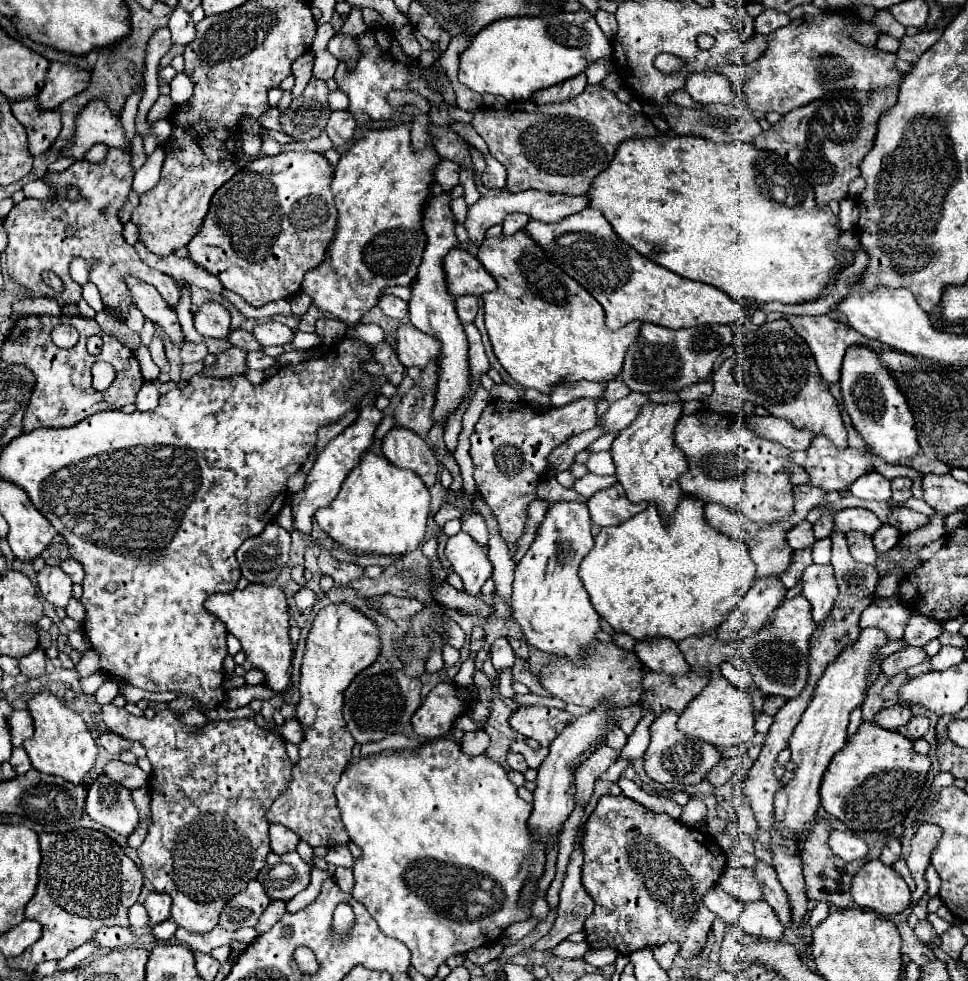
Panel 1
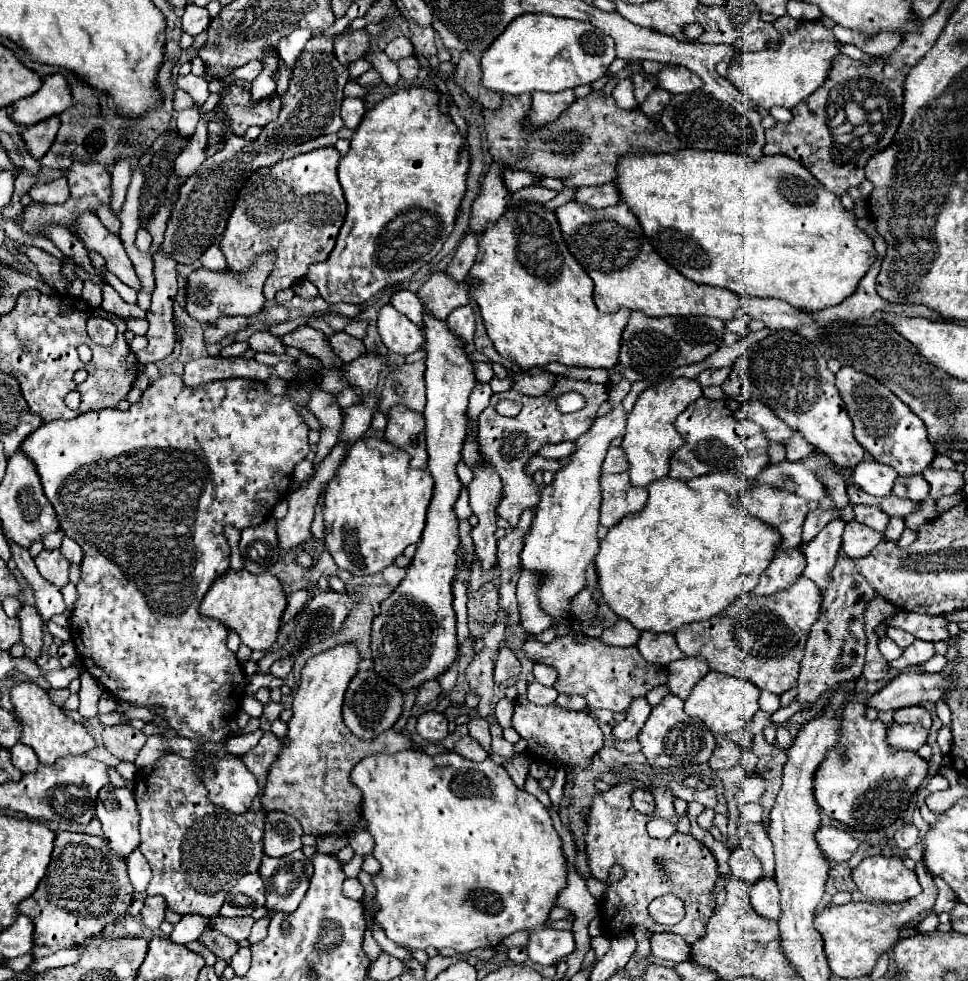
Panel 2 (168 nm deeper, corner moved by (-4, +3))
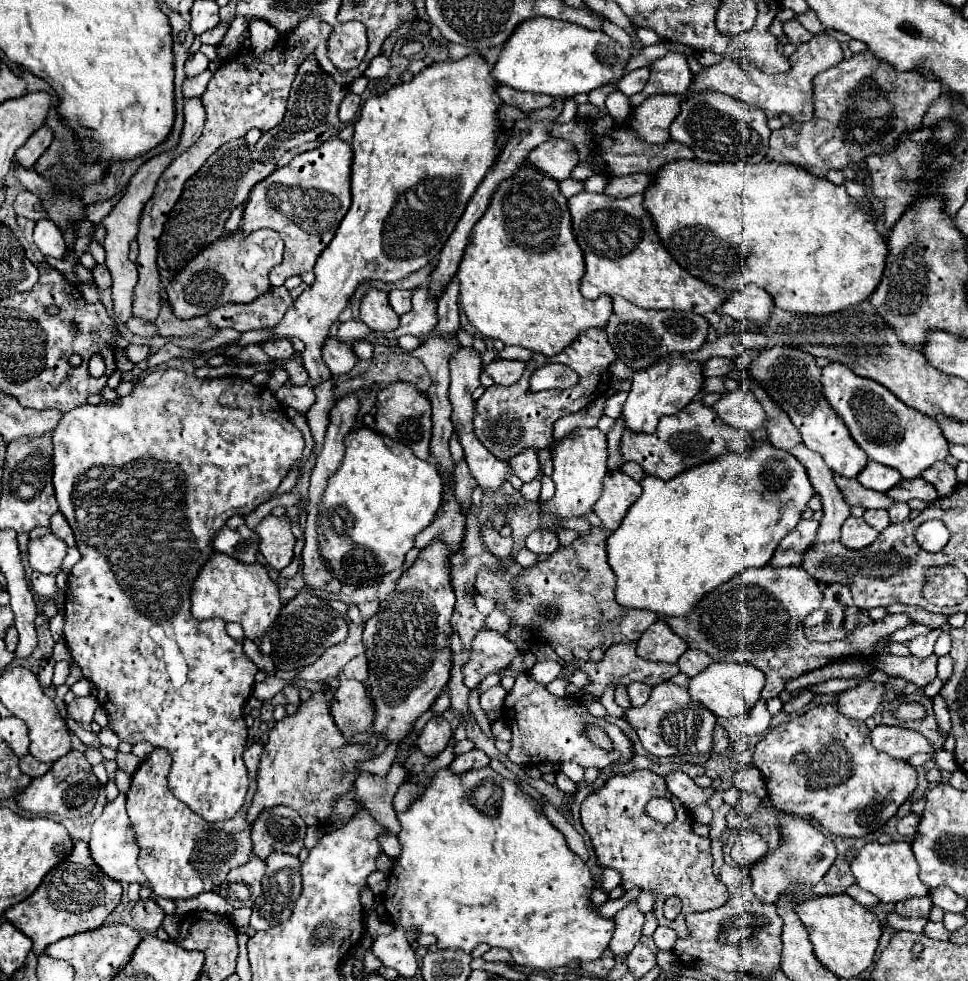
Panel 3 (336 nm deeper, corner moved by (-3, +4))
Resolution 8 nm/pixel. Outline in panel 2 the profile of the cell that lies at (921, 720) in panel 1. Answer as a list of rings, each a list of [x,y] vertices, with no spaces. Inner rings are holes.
[[[890,724],[886,742],[892,748],[902,748],[902,750],[912,750],[916,752],[922,744],[926,744],[926,730],[920,724]]]

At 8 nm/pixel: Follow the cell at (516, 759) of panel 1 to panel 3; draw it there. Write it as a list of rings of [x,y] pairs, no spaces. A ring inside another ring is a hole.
[[[497,685],[497,687],[493,687],[493,689],[489,689],[489,691],[485,691],[483,695],[481,695],[481,709],[485,711],[485,713],[491,713],[491,711],[499,711],[501,707],[503,707],[503,703],[505,703],[505,689],[501,687],[501,685]]]

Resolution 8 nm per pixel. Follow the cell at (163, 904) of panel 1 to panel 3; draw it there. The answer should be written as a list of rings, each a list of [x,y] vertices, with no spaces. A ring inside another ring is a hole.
[[[141,899],[141,901],[135,903],[135,907],[131,911],[131,917],[133,917],[137,929],[153,933],[161,927],[165,913],[153,899]]]

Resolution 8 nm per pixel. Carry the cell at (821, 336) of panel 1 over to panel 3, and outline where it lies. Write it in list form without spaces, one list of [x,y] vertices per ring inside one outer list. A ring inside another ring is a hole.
[[[757,285],[741,287],[721,307],[723,313],[727,313],[735,319],[751,319],[751,321],[757,321],[757,323],[767,321],[771,317],[773,309],[775,309],[773,297],[765,289],[759,289]]]

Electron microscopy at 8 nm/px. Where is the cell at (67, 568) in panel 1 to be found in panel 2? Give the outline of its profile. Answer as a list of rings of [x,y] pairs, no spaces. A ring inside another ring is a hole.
[[[64,536],[64,538],[62,538],[62,546],[60,546],[60,550],[62,550],[62,554],[64,554],[70,562],[76,562],[76,564],[82,562],[82,548],[80,548],[72,538]]]

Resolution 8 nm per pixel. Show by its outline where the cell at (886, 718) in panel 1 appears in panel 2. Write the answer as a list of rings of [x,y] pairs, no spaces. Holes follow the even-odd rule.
[[[910,706],[910,708],[900,708],[894,712],[894,722],[898,724],[916,724],[920,722],[926,730],[930,730],[932,726],[932,716],[926,708],[922,706]]]

